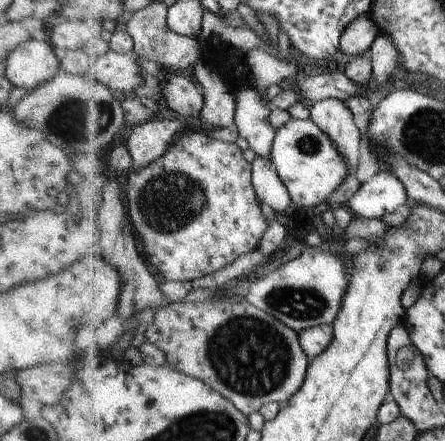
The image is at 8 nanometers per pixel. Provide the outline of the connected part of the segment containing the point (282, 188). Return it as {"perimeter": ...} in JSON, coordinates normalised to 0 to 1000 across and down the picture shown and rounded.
{"perimeter":[[[578,351],[569,370],[571,415],[589,458],[604,463],[622,483],[638,483],[661,454],[613,358]]]}

